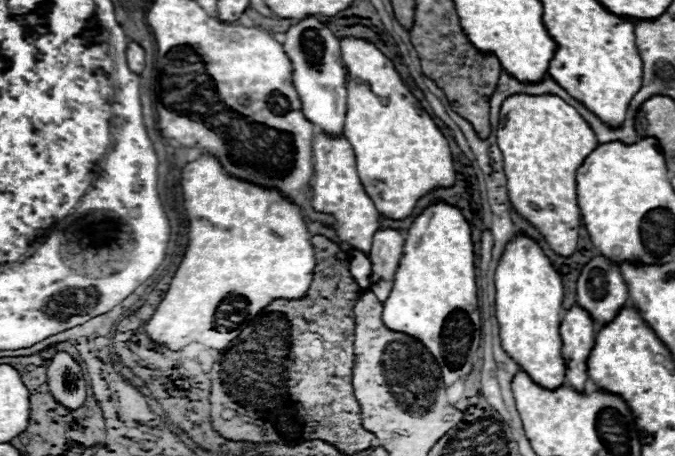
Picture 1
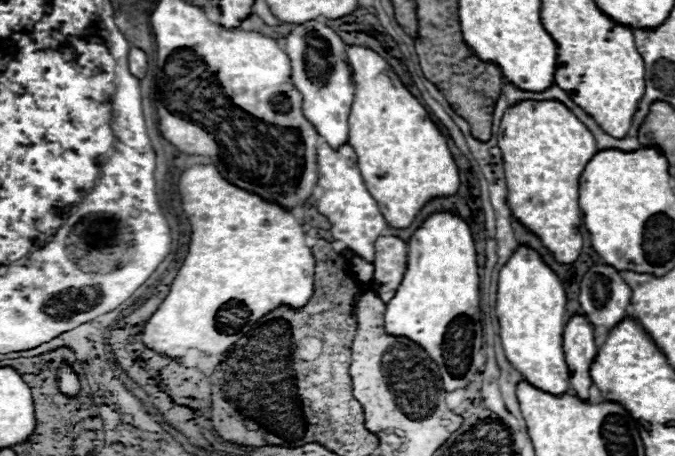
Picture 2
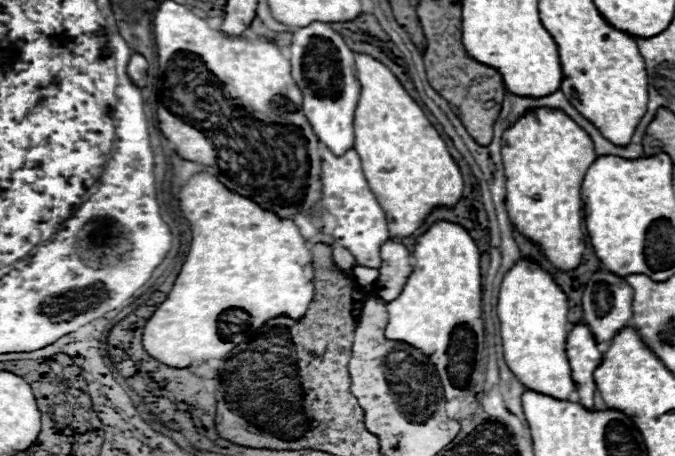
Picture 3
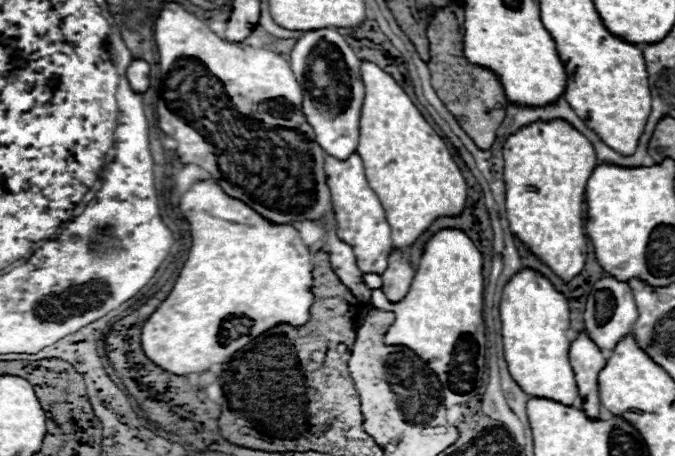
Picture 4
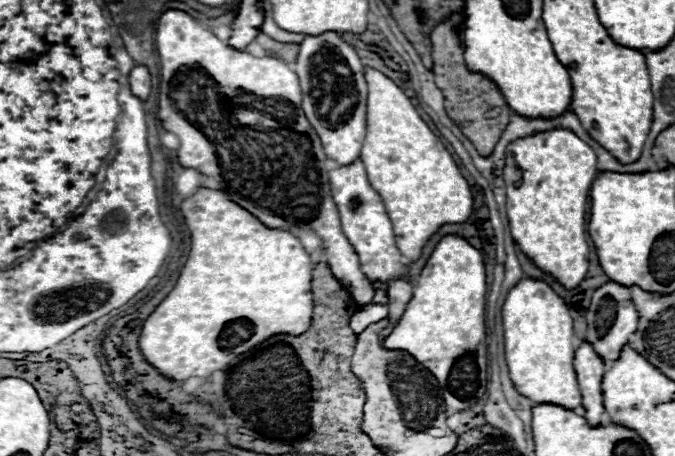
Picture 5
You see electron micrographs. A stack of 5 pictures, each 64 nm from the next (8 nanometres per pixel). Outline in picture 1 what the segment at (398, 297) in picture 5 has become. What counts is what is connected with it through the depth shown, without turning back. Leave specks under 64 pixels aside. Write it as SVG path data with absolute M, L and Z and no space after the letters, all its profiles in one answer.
M380 228L374 234L372 248L368 254L372 262L372 276L366 290L376 294L376 298L380 300L386 300L392 290L392 280L402 256L402 248L404 248L404 236L400 230Z

